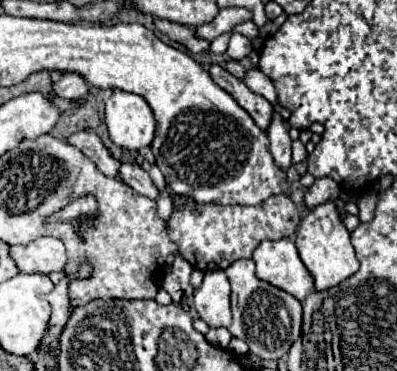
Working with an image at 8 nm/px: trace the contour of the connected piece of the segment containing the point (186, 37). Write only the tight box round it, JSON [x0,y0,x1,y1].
[154,18,210,52]

